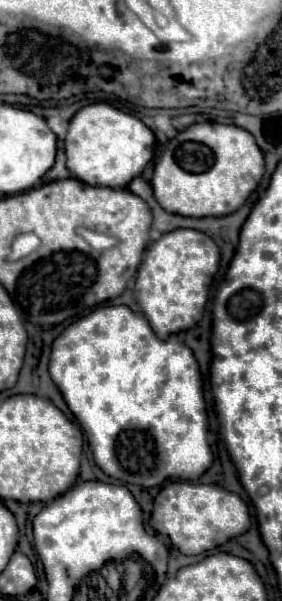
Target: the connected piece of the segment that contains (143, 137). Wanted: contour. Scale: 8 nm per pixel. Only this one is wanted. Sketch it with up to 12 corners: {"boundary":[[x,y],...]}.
{"boundary":[[105,102],[81,108],[64,139],[85,184],[125,188],[155,134]]}

